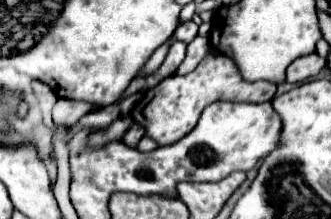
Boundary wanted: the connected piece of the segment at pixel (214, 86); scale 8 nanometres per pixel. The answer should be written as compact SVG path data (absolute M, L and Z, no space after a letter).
M206 55L200 65L184 77L172 75L160 81L156 87L149 89L144 98L136 104L131 112L134 121L140 123L146 130L146 135L152 137L160 145L168 145L184 137L200 119L200 113L214 101L248 101L248 103L264 103L272 101L276 93L276 85L268 81L246 83L234 61L226 55Z

